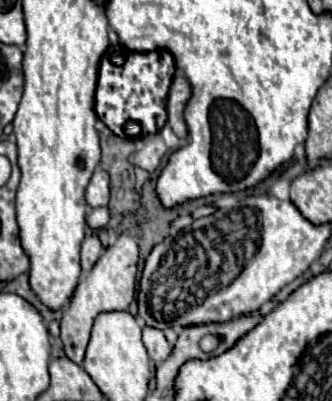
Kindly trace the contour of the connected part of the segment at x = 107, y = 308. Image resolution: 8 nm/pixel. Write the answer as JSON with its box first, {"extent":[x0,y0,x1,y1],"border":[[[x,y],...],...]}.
{"extent":[60,232,138,364],"border":[[[122,232],[112,246],[104,250],[104,254],[98,258],[90,274],[78,284],[68,310],[64,312],[60,320],[60,338],[64,342],[66,356],[80,364],[84,360],[84,352],[90,340],[92,322],[100,312],[112,312],[112,310],[128,310],[130,302],[134,300],[136,292],[136,272],[138,272],[138,242],[130,234]]]}

